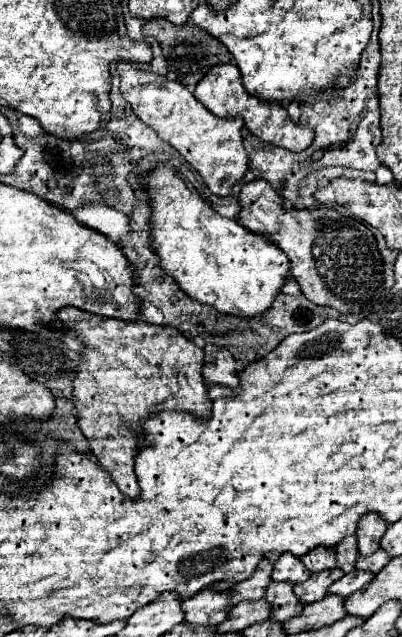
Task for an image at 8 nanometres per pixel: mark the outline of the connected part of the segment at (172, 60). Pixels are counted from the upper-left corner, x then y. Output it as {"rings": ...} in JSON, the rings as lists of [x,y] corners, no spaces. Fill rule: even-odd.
{"rings":[[[149,19],[143,25],[143,35],[145,37],[153,37],[159,41],[165,59],[167,59],[167,67],[171,71],[171,75],[181,81],[183,85],[197,85],[199,79],[217,63],[229,63],[233,57],[231,53],[225,49],[223,43],[219,43],[215,37],[211,37],[207,31],[199,29],[193,23],[185,23],[185,25],[173,25],[169,21],[163,19]]]}

